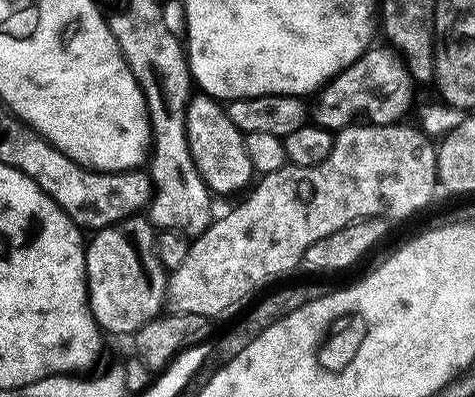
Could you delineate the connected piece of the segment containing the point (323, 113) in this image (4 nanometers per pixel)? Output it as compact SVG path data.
M372 47L360 55L349 67L345 67L336 77L318 90L313 101L313 121L323 129L338 131L356 123L373 125L394 125L416 104L417 82L412 76L407 62L394 48Z

